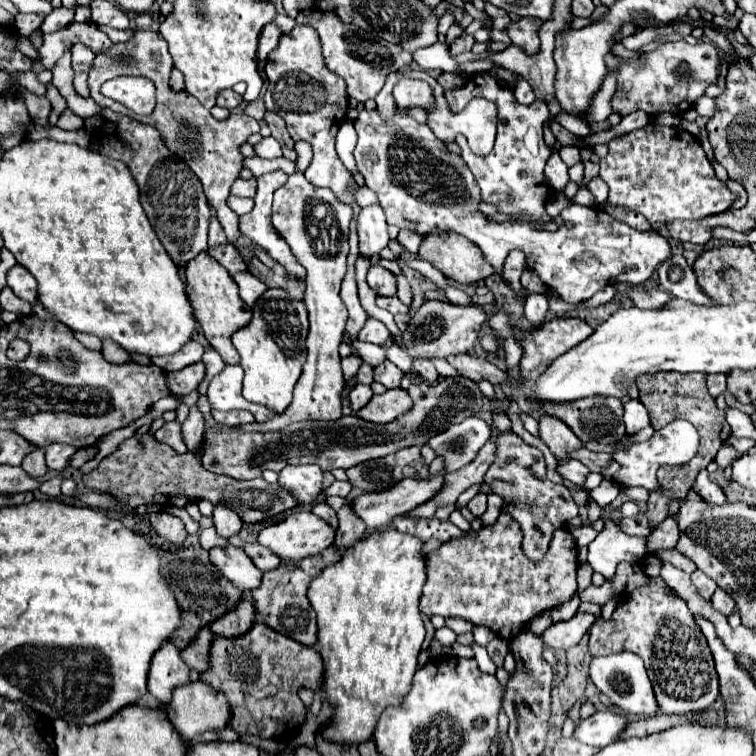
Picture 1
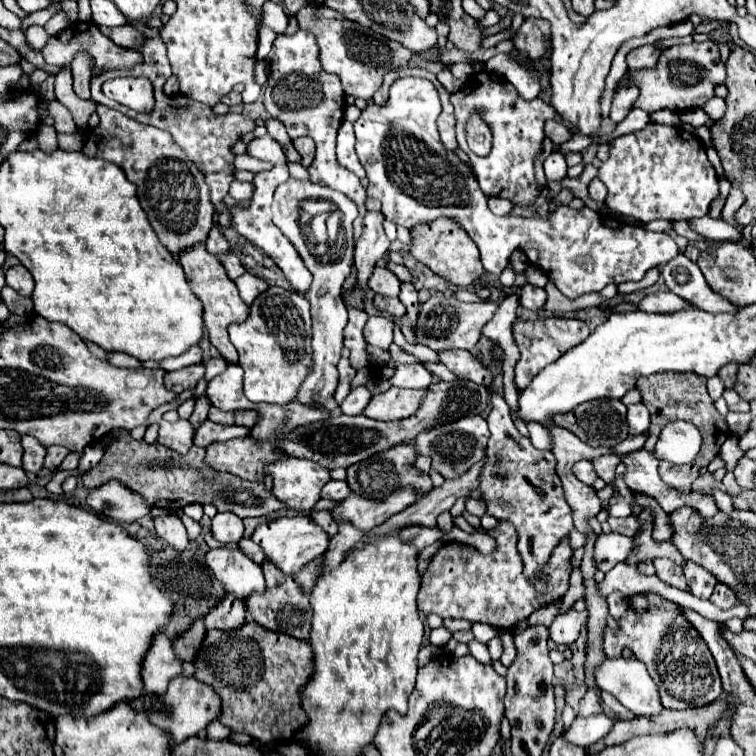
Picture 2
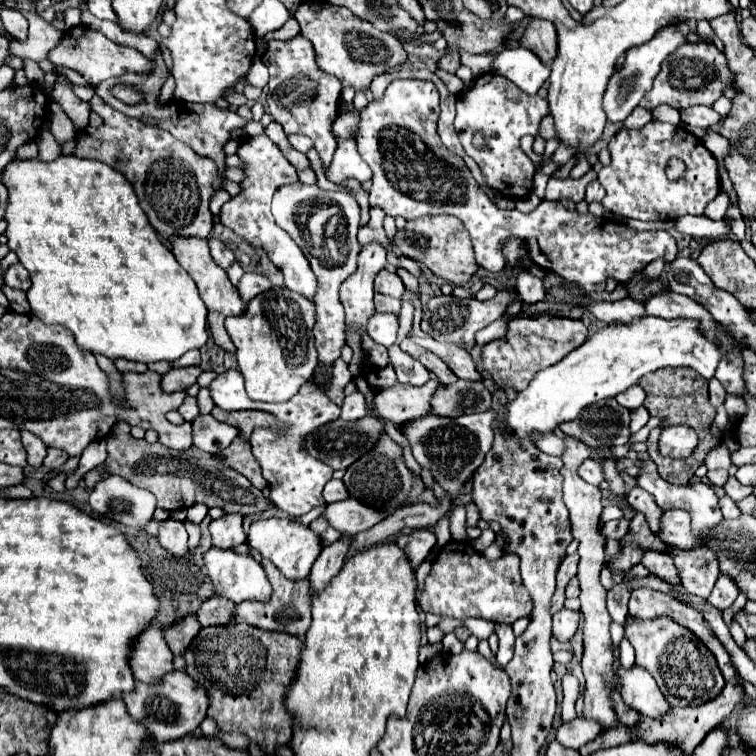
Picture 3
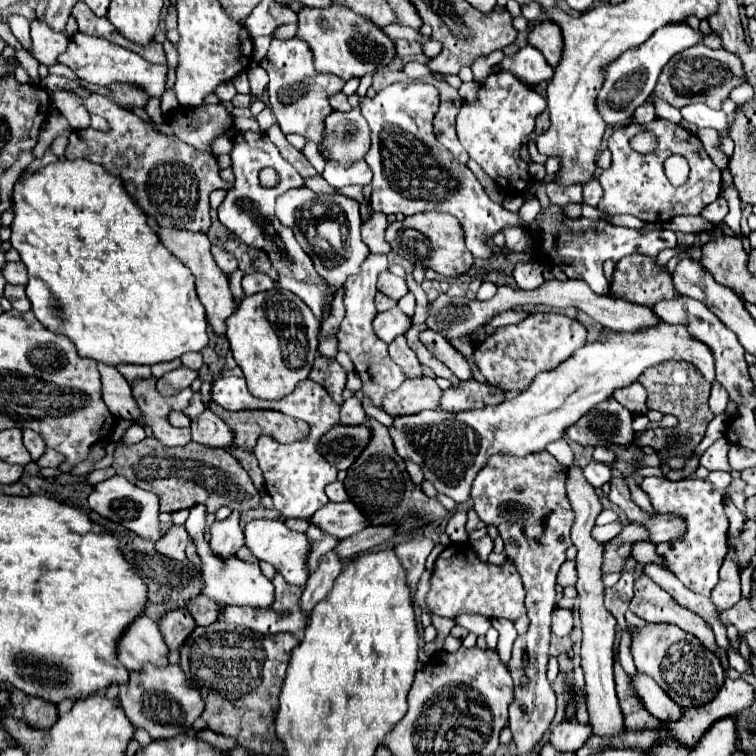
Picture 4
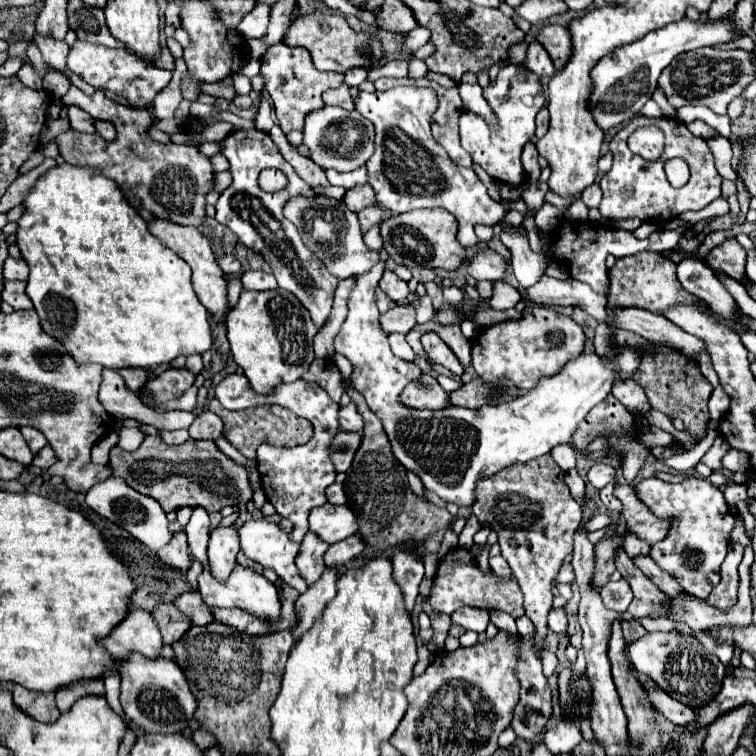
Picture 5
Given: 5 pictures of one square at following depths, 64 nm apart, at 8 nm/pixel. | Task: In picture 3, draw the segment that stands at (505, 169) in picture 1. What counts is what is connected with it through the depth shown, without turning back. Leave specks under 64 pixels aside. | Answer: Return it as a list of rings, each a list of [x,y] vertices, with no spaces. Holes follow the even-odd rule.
[[[494,72],[474,78],[472,86],[458,94],[456,132],[462,142],[464,152],[470,158],[474,158],[474,162],[480,166],[486,186],[490,186],[492,190],[498,190],[502,196],[508,196],[514,200],[524,198],[532,192],[534,164],[522,152],[520,138],[526,134],[536,136],[540,130],[542,118],[548,114],[550,114],[550,108],[544,98],[524,94],[510,80],[506,80],[504,76],[494,74]],[[480,130],[486,136],[486,150],[484,148],[478,150],[472,146],[472,134],[480,132]]]

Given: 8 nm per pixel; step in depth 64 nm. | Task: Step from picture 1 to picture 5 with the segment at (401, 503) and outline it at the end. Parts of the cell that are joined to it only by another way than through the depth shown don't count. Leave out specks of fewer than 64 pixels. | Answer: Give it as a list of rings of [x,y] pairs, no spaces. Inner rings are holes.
[[[324,504],[312,510],[310,530],[316,532],[324,542],[334,544],[358,532],[358,522],[350,506]]]

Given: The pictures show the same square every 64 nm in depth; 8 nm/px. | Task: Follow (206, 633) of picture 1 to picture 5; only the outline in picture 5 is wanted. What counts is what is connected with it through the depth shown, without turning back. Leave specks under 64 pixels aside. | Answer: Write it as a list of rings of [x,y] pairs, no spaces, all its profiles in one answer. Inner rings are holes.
[[[174,604],[158,606],[152,616],[162,632],[164,644],[168,644],[168,646],[178,642],[178,638],[182,638],[182,634],[186,634],[186,630],[192,626],[192,622]]]

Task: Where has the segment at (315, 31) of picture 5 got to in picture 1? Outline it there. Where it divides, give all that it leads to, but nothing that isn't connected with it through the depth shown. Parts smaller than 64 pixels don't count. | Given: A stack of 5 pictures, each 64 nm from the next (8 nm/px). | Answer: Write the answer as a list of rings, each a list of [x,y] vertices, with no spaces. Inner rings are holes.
[[[306,10],[306,12],[298,14],[296,22],[308,24],[308,26],[318,30],[320,40],[322,40],[322,54],[324,54],[328,70],[346,80],[348,96],[358,100],[358,102],[366,102],[370,98],[376,98],[378,90],[382,90],[386,76],[390,72],[398,72],[398,70],[412,64],[412,54],[408,54],[400,46],[390,44],[382,38],[376,38],[374,34],[364,32],[358,26],[342,24],[336,18],[336,14],[322,12],[322,10]]]

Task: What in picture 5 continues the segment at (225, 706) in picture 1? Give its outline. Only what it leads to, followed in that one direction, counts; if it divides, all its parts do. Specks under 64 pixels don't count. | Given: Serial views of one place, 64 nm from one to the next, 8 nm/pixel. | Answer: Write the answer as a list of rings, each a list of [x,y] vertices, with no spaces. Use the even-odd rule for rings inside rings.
[[[134,654],[126,662],[118,664],[122,676],[120,704],[130,724],[150,734],[178,734],[188,728],[188,722],[194,718],[194,710],[198,708],[198,702],[190,692],[186,676],[176,662],[166,658],[148,660],[140,654]]]

